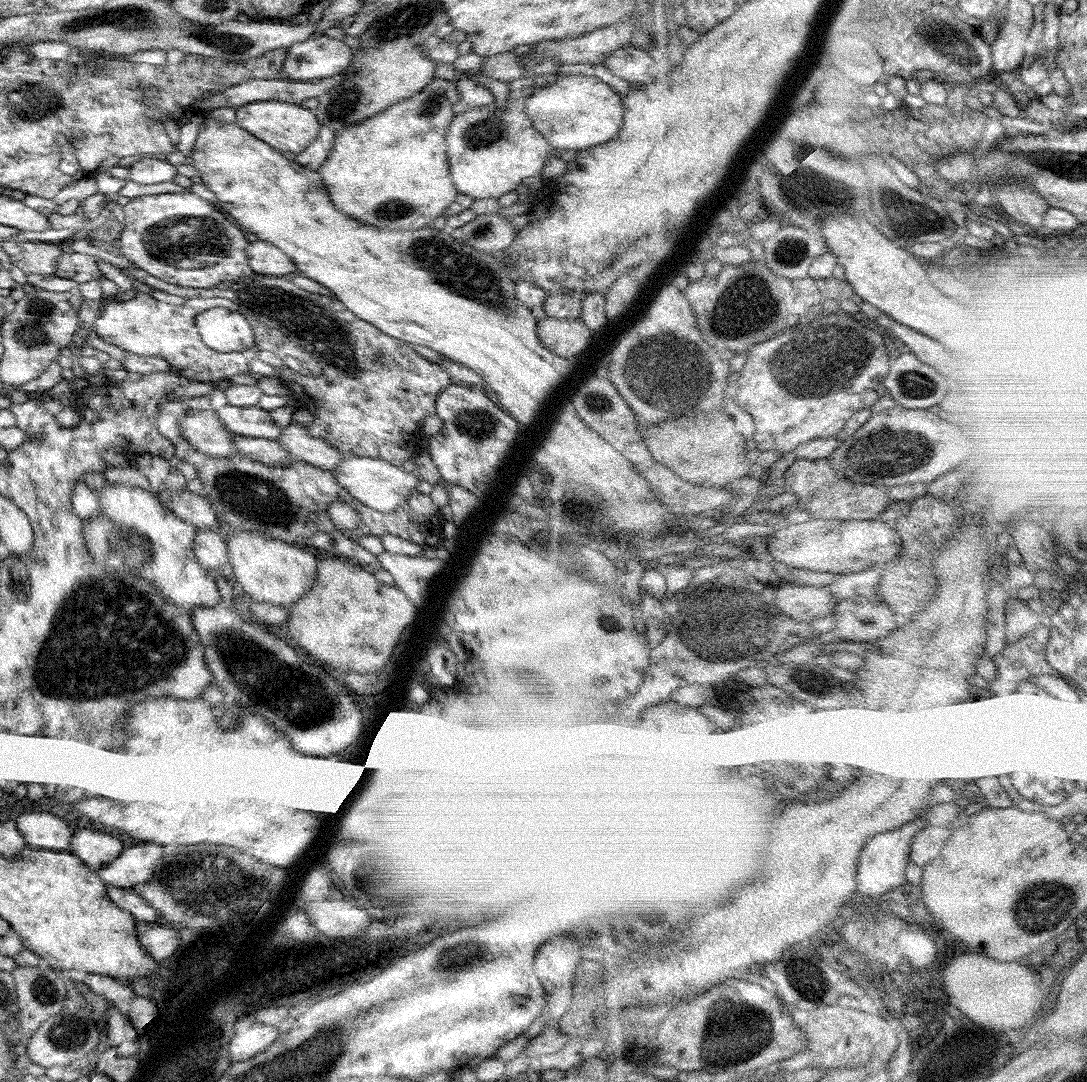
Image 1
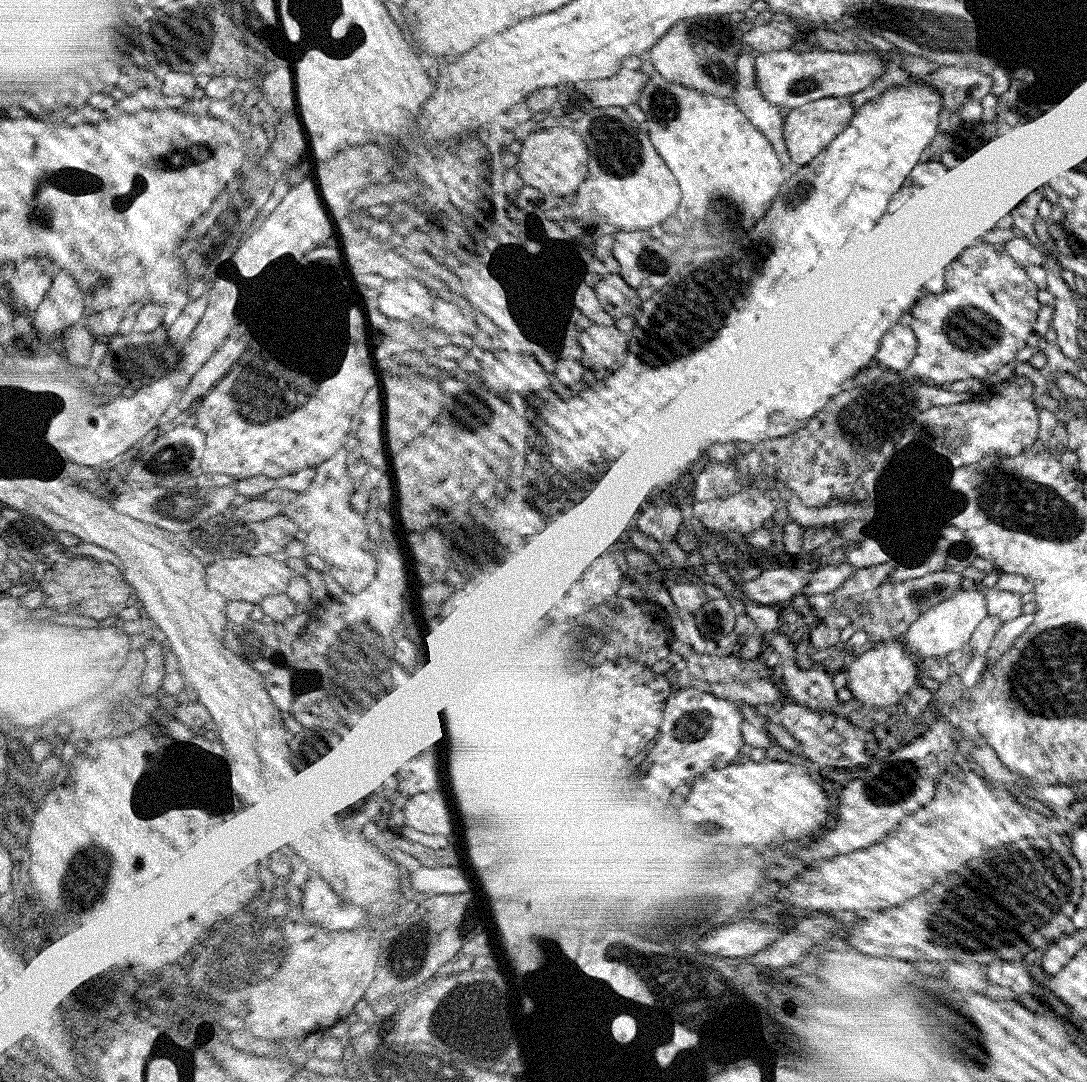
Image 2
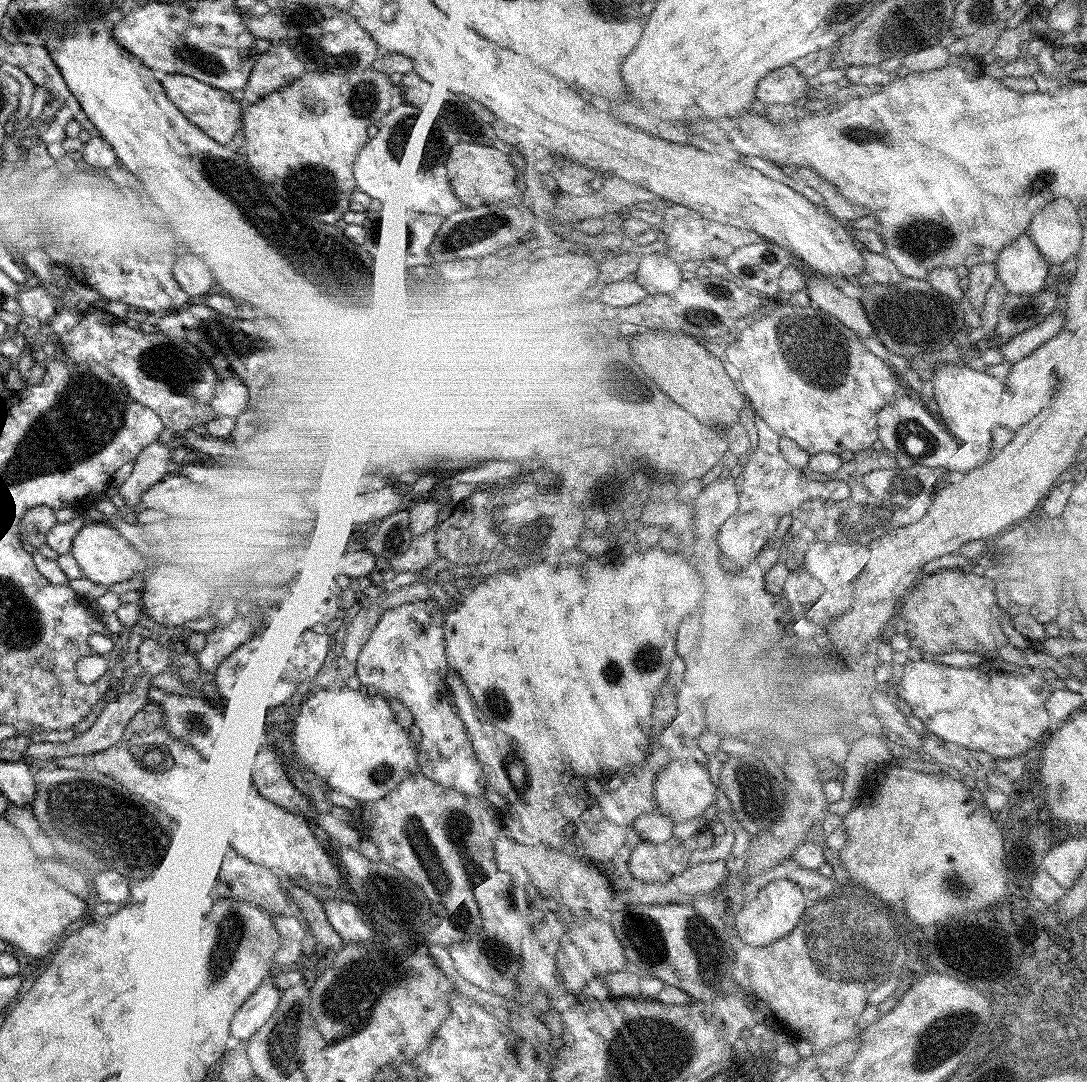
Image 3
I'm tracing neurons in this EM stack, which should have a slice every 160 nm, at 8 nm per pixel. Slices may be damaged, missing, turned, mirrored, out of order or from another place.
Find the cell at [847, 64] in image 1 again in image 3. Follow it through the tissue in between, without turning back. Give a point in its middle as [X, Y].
[784, 86]

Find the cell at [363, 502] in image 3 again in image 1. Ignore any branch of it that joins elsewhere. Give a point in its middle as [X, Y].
[375, 485]

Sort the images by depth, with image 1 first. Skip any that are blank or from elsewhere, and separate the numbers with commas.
1, 2, 3

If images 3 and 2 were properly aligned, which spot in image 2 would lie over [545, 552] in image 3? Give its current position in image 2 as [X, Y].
[565, 656]

